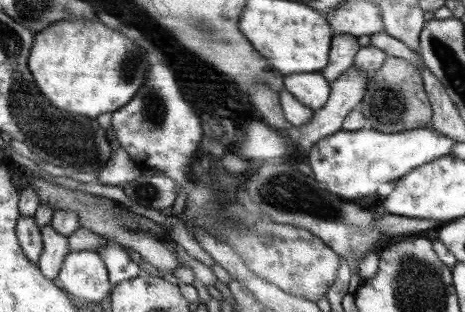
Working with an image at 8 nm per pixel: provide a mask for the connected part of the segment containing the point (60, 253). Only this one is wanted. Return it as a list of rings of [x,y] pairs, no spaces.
[[[52,224],[42,228],[46,251],[43,253],[40,267],[49,279],[58,282],[67,257],[72,253],[69,236],[59,232]]]

